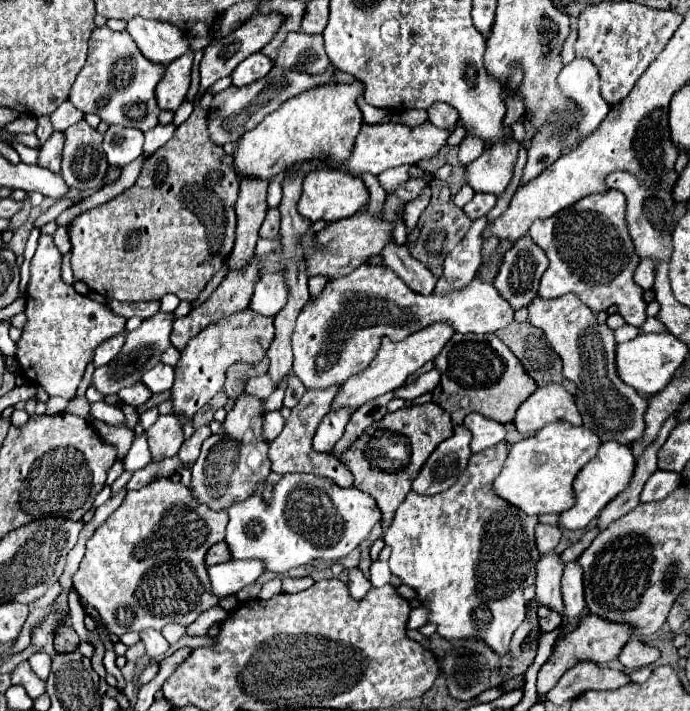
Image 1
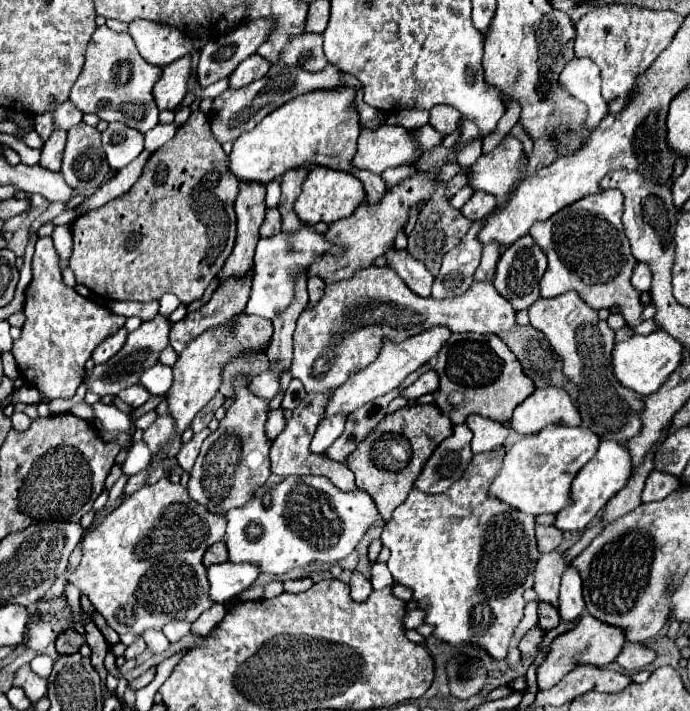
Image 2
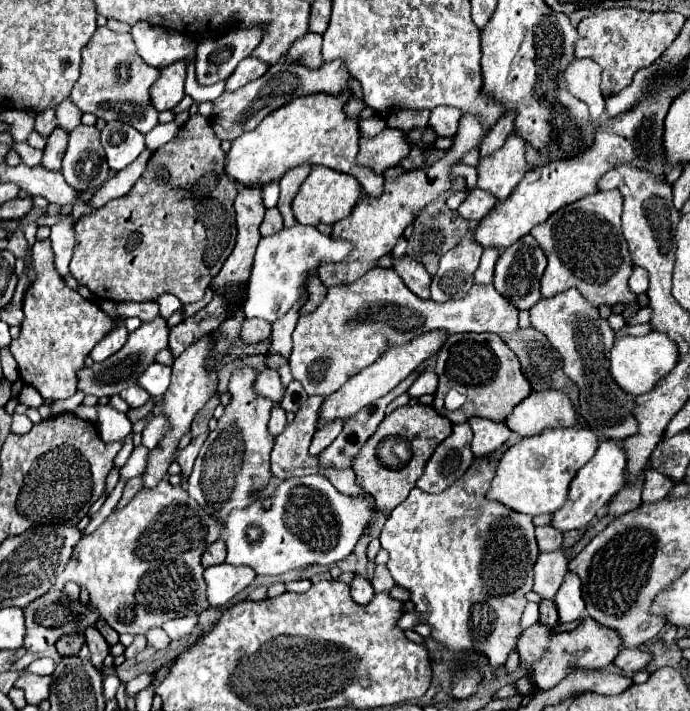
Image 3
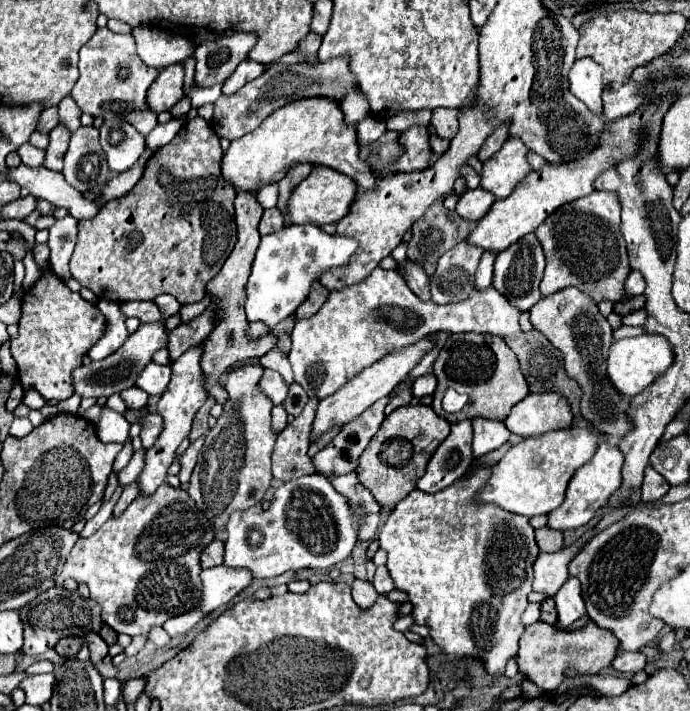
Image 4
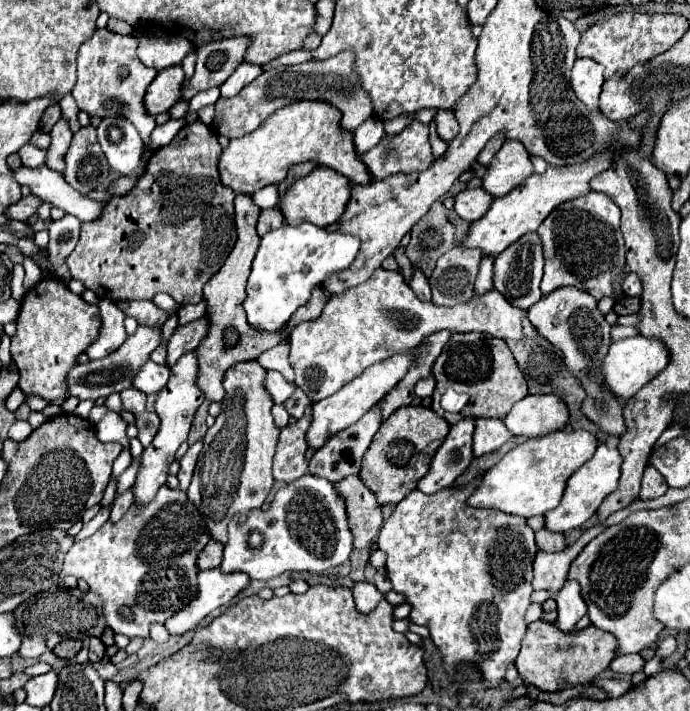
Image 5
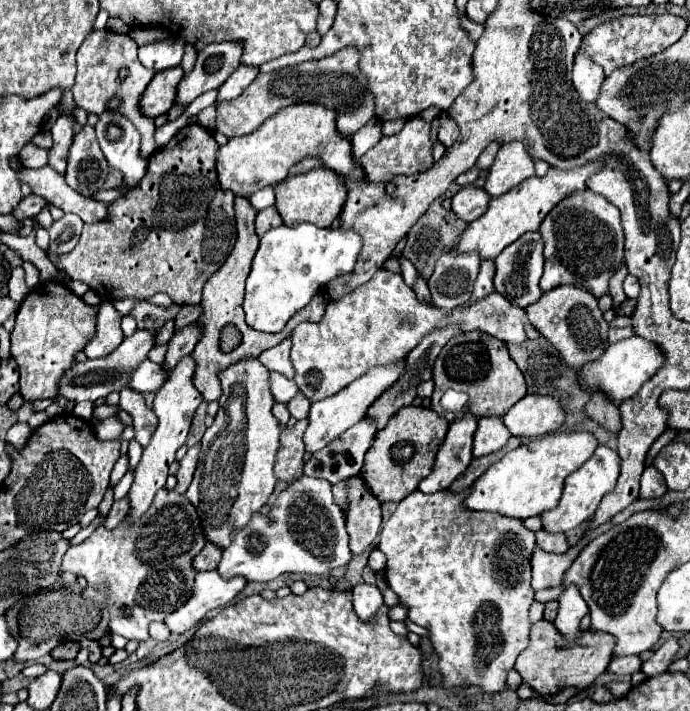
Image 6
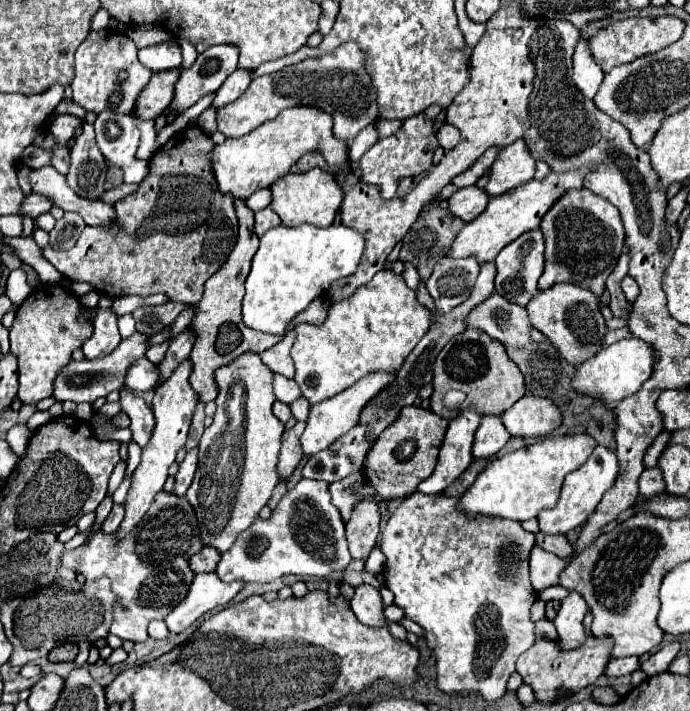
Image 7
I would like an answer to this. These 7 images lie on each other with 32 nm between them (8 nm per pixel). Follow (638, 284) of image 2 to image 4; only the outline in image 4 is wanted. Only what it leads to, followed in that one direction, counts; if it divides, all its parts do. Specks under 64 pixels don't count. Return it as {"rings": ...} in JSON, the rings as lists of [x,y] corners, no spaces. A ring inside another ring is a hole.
{"rings":[[[632,270],[632,272],[630,272],[630,276],[628,276],[628,280],[626,280],[626,288],[628,288],[628,292],[630,292],[632,296],[638,296],[638,294],[644,292],[646,280],[644,280],[644,276],[640,274],[640,270]]]}

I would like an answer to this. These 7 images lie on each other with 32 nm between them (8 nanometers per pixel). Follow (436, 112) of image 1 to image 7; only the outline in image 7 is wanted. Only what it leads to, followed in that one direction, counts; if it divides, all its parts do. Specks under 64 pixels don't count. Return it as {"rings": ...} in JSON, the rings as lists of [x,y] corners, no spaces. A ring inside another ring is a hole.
{"rings":[[[444,122],[444,124],[440,126],[440,130],[438,130],[436,136],[438,136],[438,142],[440,142],[440,146],[442,146],[444,150],[454,148],[461,138],[458,128],[452,126],[452,124],[448,124],[448,122]]]}

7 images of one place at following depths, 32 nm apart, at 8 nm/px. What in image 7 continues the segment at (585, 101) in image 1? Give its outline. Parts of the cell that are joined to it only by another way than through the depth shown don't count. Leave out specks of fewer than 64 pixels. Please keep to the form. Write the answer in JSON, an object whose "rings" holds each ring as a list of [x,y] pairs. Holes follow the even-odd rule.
{"rings":[[[580,38],[580,44],[576,46],[574,52],[574,74],[572,80],[576,84],[576,88],[584,94],[586,100],[592,100],[604,80],[604,72],[602,68],[592,60],[590,52],[588,52],[588,44],[584,38]]]}

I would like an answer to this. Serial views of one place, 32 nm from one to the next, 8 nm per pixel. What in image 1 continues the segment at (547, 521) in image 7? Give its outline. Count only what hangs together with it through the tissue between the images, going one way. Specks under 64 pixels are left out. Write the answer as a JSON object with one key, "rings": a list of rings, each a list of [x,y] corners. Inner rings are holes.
{"rings":[[[604,442],[596,454],[594,460],[590,460],[582,472],[576,476],[574,480],[574,492],[576,492],[576,504],[568,510],[560,514],[560,528],[568,528],[568,530],[582,530],[590,524],[590,520],[594,520],[600,510],[612,502],[620,492],[624,492],[632,478],[634,478],[634,468],[636,468],[636,458],[632,454],[632,448],[622,446],[622,444],[612,444],[612,442]]]}

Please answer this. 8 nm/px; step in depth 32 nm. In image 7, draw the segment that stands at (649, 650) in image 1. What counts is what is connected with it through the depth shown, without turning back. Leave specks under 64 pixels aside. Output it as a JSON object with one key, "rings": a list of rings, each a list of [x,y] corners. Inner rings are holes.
{"rings":[[[628,656],[628,658],[612,658],[606,666],[606,674],[608,676],[624,676],[624,674],[632,674],[640,670],[640,660],[636,656]]]}

